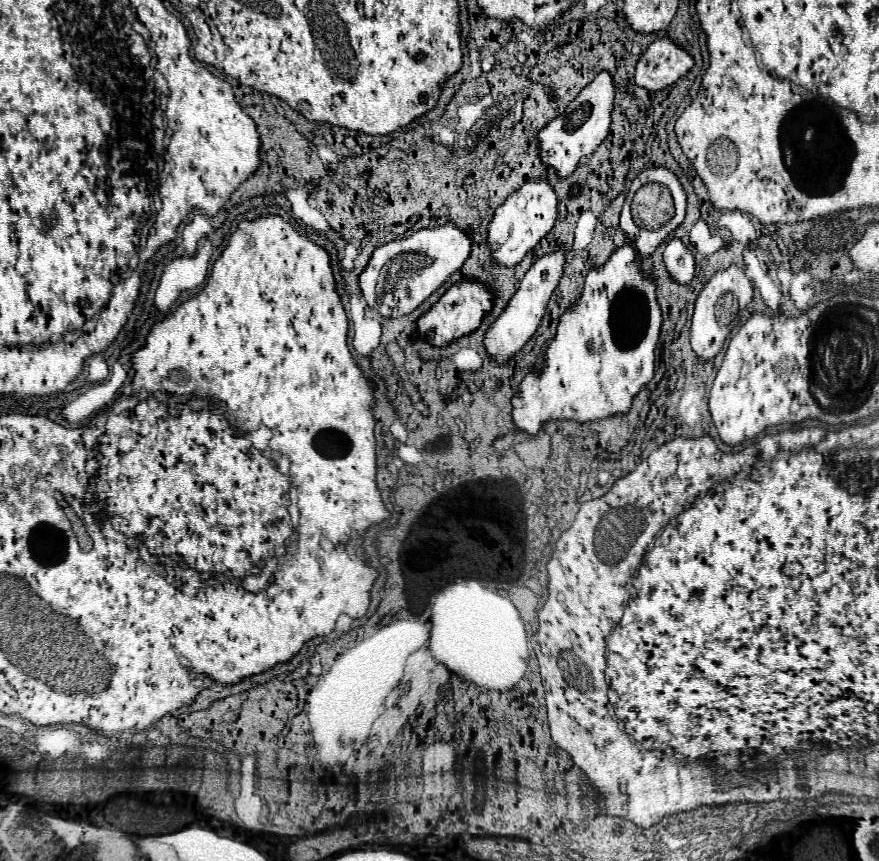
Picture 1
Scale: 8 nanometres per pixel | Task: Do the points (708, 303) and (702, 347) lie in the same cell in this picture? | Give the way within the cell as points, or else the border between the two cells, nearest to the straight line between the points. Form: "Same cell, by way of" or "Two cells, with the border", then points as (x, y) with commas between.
Same cell, by way of (708, 325)

